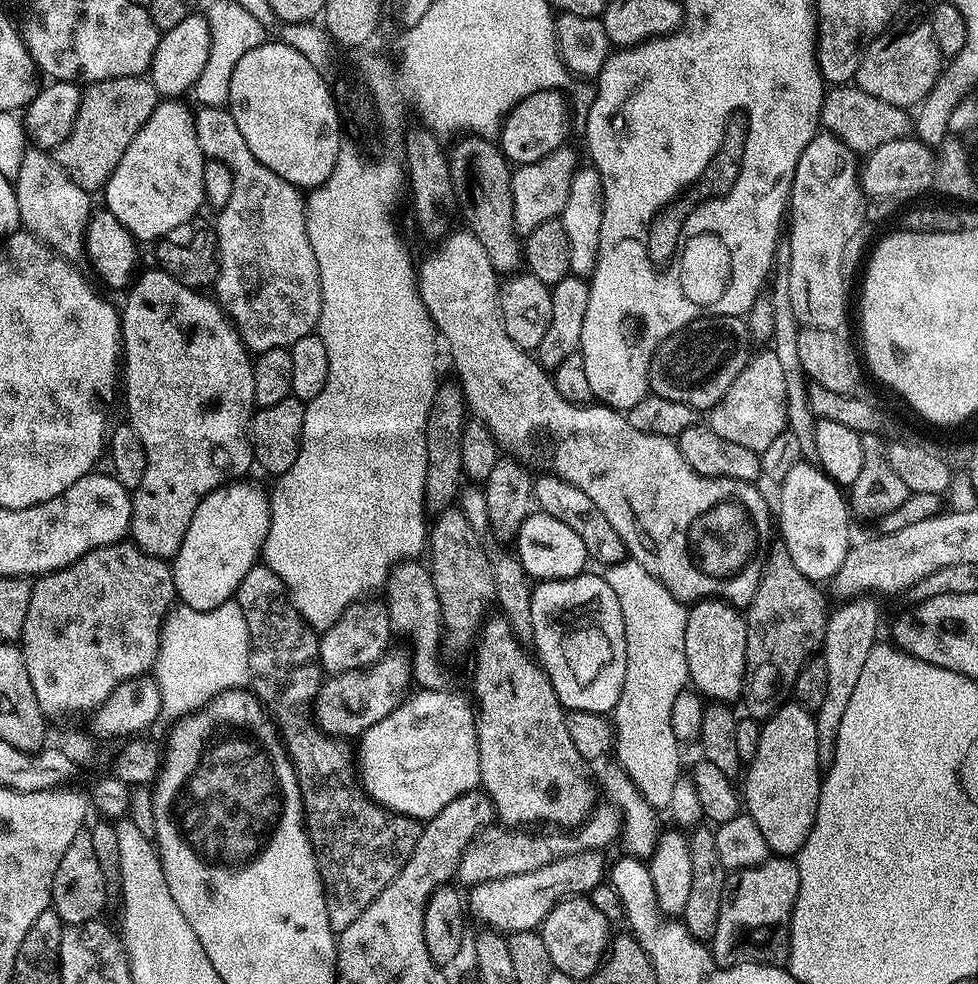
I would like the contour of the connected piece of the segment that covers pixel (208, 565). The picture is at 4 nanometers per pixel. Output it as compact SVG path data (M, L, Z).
M241 478L215 488L194 510L182 546L171 561L179 603L199 612L214 610L235 597L242 578L261 559L260 547L268 540L272 505L267 491Z

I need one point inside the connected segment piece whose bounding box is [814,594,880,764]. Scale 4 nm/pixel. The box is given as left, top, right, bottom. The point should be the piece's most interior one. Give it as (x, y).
(851, 628)

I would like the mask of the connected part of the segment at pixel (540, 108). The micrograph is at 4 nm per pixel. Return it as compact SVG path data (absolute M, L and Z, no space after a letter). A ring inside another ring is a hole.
M551 88L535 92L508 111L498 129L498 147L513 165L538 162L546 154L565 147L568 124L570 128L570 104L563 91Z

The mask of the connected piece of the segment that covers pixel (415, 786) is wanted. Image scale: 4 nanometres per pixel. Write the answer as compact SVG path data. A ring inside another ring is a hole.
M418 690L415 693L414 696L409 695L401 700L398 707L390 714L386 714L386 718L382 718L382 722L370 726L370 730L366 730L358 738L358 744L360 744L358 780L360 776L361 782L364 783L364 786L362 785L363 791L372 803L379 804L381 808L386 808L389 812L397 812L403 816L411 816L413 820L427 822L434 818L434 814L438 814L438 810L442 810L442 806L450 806L450 802L454 802L454 798L473 791L480 784L480 759L478 758L478 742L476 741L476 713L469 701L467 704L462 697L450 694L451 692Z

